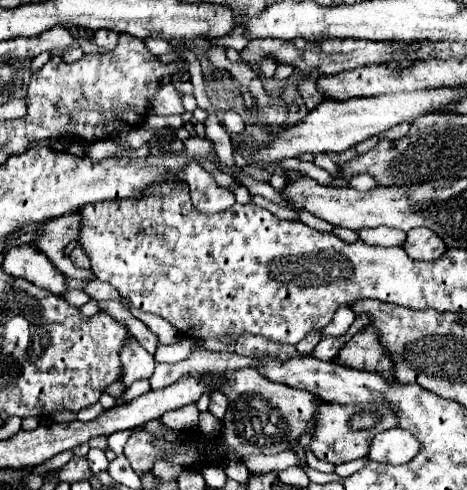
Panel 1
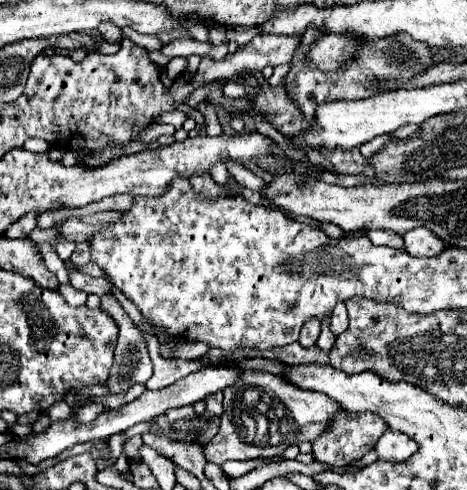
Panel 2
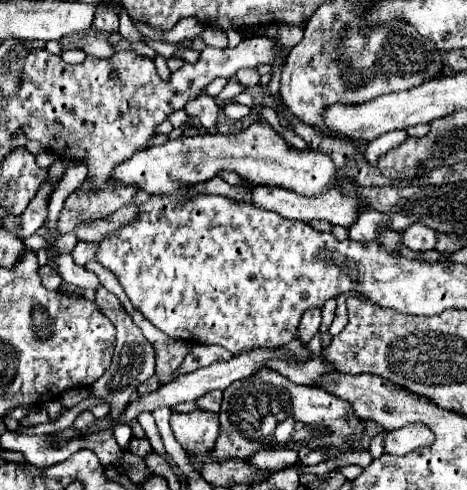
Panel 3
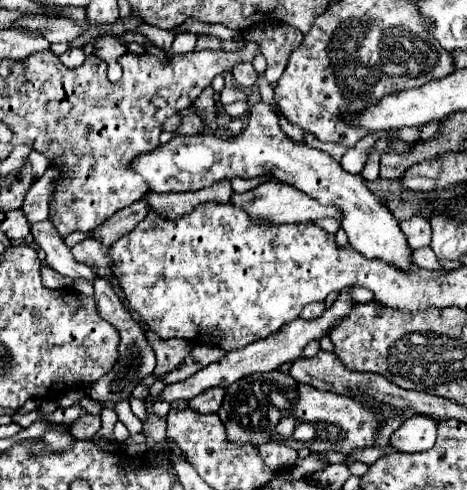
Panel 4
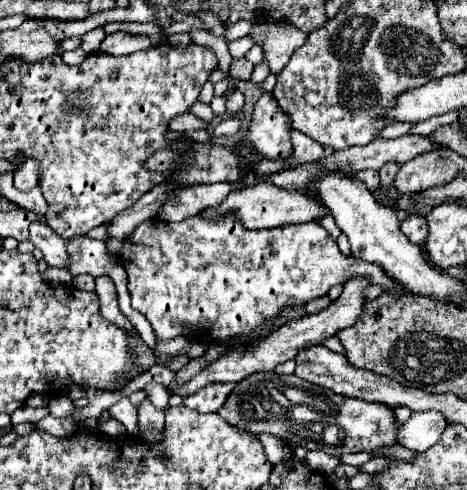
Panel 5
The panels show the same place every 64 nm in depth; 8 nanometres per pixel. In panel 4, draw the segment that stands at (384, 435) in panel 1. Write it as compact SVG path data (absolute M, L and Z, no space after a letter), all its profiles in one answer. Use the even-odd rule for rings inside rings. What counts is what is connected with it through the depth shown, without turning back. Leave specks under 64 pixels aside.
M414 416L406 420L392 436L390 444L398 452L424 452L436 442L436 422L428 416Z

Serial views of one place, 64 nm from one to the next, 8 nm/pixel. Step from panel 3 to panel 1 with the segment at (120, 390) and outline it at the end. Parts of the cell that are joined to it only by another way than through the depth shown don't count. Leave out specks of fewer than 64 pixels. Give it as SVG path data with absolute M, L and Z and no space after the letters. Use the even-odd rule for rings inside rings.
M130 338L130 346L126 346L122 352L120 352L120 358L122 358L122 366L124 366L124 374L122 374L122 382L126 386L130 386L134 380L140 380L140 378L150 378L152 372L154 372L154 358L152 354L148 354L138 342L136 338Z

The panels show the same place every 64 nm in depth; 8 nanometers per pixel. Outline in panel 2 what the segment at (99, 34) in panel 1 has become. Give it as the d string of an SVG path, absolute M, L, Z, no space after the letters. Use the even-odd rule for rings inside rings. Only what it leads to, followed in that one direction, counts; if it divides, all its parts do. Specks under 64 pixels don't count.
M102 22L102 24L98 26L98 32L100 32L102 40L108 42L108 44L116 44L116 42L122 40L122 32L120 32L114 24L110 24L110 22Z

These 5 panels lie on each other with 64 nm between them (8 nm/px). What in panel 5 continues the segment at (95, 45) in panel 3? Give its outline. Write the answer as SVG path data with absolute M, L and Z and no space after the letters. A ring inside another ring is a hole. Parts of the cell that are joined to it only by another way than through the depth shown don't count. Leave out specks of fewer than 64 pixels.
M114 32L102 40L100 52L108 54L108 56L126 56L130 52L138 52L138 50L144 50L150 46L152 46L152 42L146 36L134 36L128 32Z

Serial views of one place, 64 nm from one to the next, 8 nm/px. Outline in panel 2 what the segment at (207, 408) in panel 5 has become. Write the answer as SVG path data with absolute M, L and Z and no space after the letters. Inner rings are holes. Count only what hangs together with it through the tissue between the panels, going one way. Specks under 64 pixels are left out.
M214 392L206 398L206 410L214 416L222 416L222 392Z

